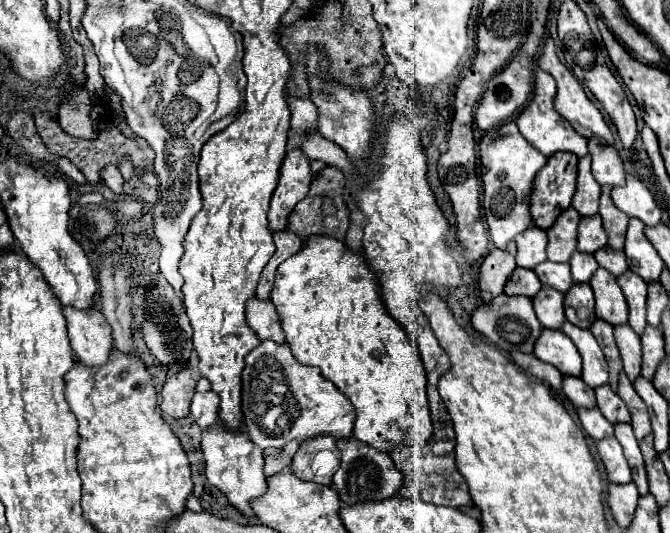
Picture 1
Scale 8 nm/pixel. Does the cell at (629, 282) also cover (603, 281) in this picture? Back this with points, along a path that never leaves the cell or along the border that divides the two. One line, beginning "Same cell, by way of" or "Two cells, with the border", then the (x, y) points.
Two cells, with the border (617, 278), (618, 285), (620, 286), (620, 289), (622, 289), (624, 297), (626, 298), (628, 304), (628, 324)

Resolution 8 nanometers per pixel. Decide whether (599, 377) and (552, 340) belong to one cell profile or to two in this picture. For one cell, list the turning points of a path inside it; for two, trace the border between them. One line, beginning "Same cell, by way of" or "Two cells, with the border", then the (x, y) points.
Two cells, with the border (562, 330), (572, 340), (572, 343), (574, 343), (574, 345), (576, 346), (578, 353), (580, 353), (581, 355), (581, 377)

